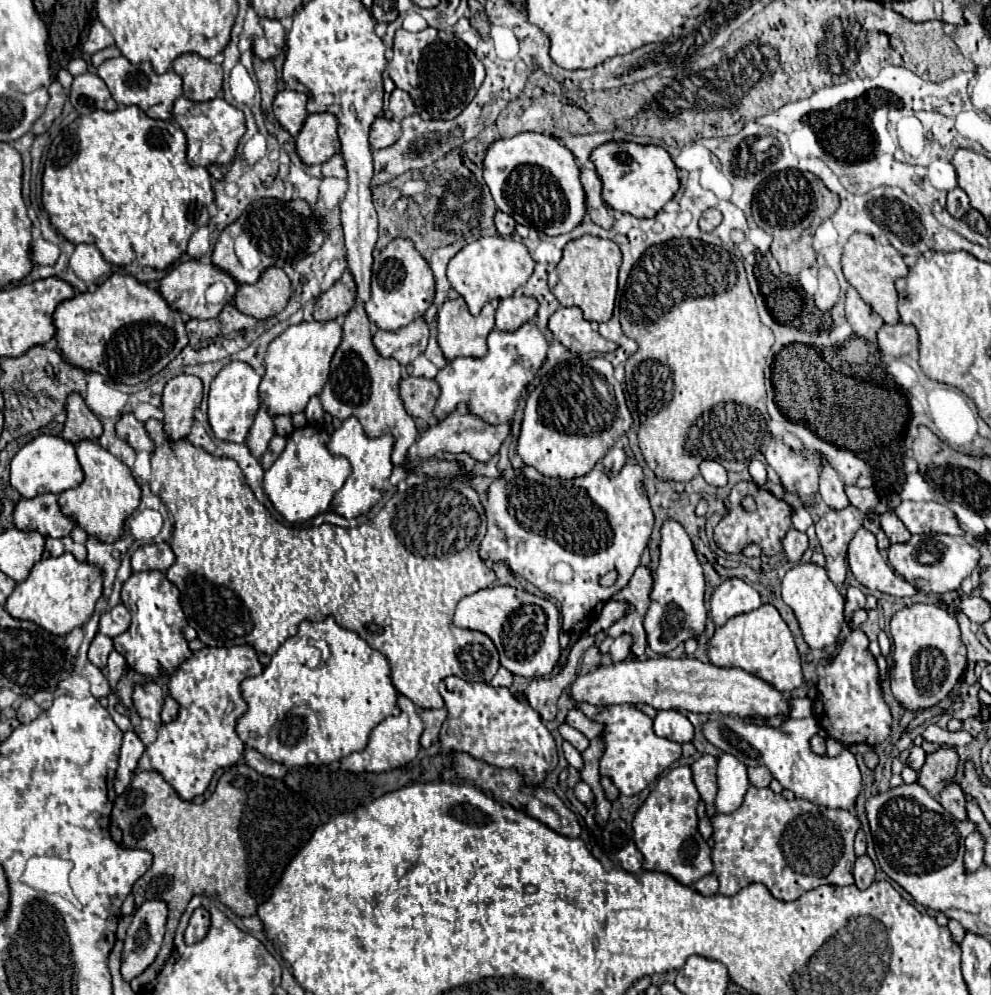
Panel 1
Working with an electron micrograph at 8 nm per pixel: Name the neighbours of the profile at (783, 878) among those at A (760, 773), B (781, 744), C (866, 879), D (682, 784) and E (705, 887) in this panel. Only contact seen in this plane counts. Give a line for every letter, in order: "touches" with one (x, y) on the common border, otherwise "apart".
A: touches (759, 786)
B: touches (821, 805)
C: touches (852, 870)
D: touches (712, 862)
E: touches (718, 882)

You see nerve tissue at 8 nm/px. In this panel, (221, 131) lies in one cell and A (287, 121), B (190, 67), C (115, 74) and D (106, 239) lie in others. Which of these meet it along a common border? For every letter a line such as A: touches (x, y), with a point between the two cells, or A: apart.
A: apart
B: touches (201, 101)
C: touches (173, 104)
D: touches (186, 146)

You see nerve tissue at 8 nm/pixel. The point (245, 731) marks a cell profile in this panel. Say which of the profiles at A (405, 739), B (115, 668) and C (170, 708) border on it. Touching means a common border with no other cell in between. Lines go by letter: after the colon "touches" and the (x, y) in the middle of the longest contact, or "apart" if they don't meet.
A: touches (374, 727)
B: apart
C: apart

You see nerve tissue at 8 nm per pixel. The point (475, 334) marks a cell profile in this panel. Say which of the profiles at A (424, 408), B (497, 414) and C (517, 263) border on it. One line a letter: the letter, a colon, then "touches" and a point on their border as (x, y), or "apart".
A: apart
B: touches (475, 356)
C: touches (468, 307)

